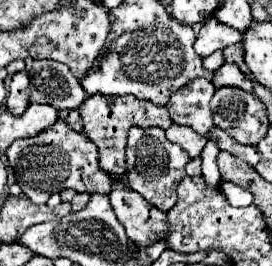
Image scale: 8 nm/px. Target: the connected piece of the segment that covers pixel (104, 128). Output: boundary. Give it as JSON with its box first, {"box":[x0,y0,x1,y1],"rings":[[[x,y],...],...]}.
{"box":[79,94,173,180],"rings":[[[93,94],[81,104],[79,116],[83,120],[83,134],[97,144],[99,150],[99,164],[105,174],[109,174],[111,180],[125,180],[125,148],[127,148],[127,134],[131,126],[139,128],[153,128],[159,126],[167,130],[173,120],[167,112],[167,108],[155,106],[149,100],[137,100],[135,96],[101,96]]]}

